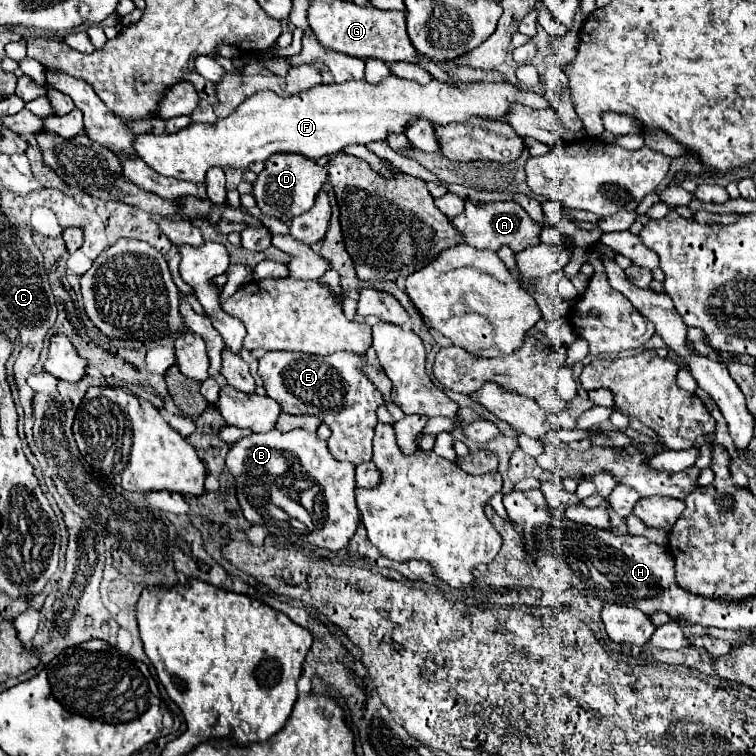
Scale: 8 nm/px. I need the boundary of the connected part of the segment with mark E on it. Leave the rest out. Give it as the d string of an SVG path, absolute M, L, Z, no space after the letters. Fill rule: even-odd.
M265 352L259 358L259 376L267 388L267 396L279 402L285 414L315 414L333 430L329 438L329 450L335 458L361 464L371 460L371 440L377 426L377 408L383 404L381 392L371 384L371 380L361 372L361 358L355 354L331 354L331 356L309 356L303 352Z

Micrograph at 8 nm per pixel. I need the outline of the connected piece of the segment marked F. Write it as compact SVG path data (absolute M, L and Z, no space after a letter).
M387 76L379 84L369 84L367 80L351 80L343 84L337 84L337 82L317 84L293 96L277 96L271 90L263 90L263 92L257 92L253 98L247 98L235 110L235 114L219 120L215 126L189 124L187 128L175 134L139 134L135 140L135 150L139 158L143 158L155 172L163 176L189 180L189 182L203 182L205 172L211 166L247 168L251 162L253 164L265 162L267 156L277 152L295 152L295 154L303 154L307 158L317 160L321 156L337 154L349 144L369 144L377 140L387 140L391 134L403 134L405 128L417 118L429 120L435 126L447 126L451 122L463 124L473 116L487 118L487 120L505 120L513 104L523 104L533 110L551 106L545 96L531 90L517 88L511 82L465 82L461 86L461 84L431 80L429 84L417 84L397 76Z

